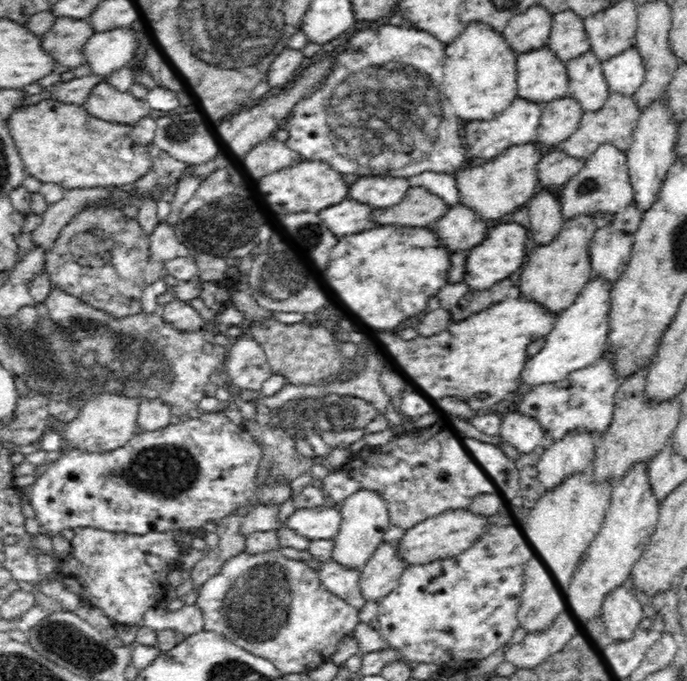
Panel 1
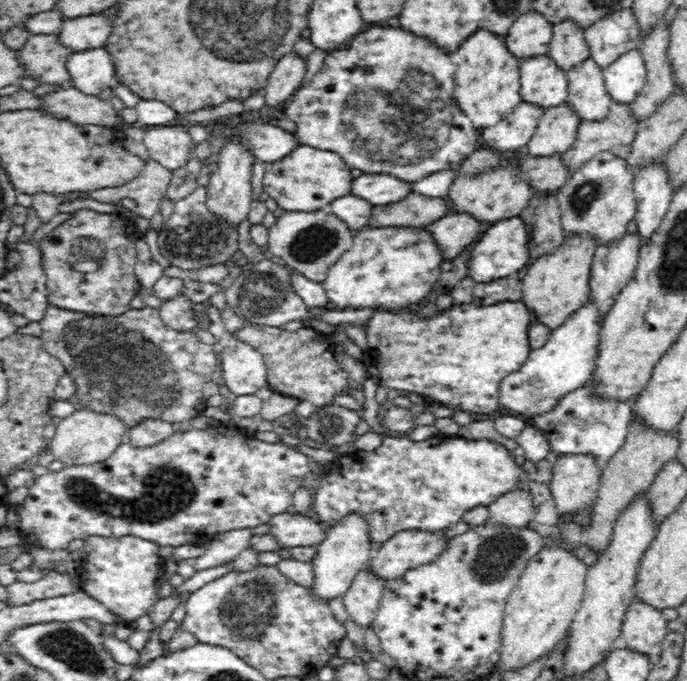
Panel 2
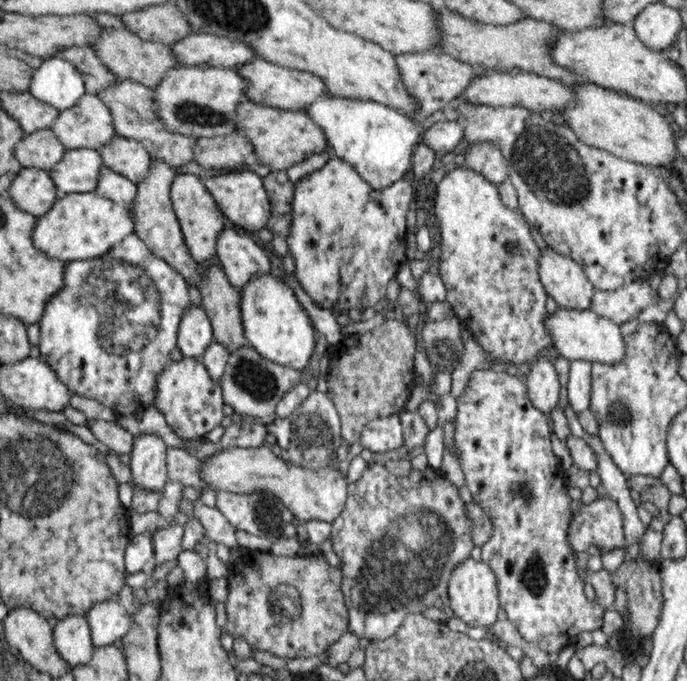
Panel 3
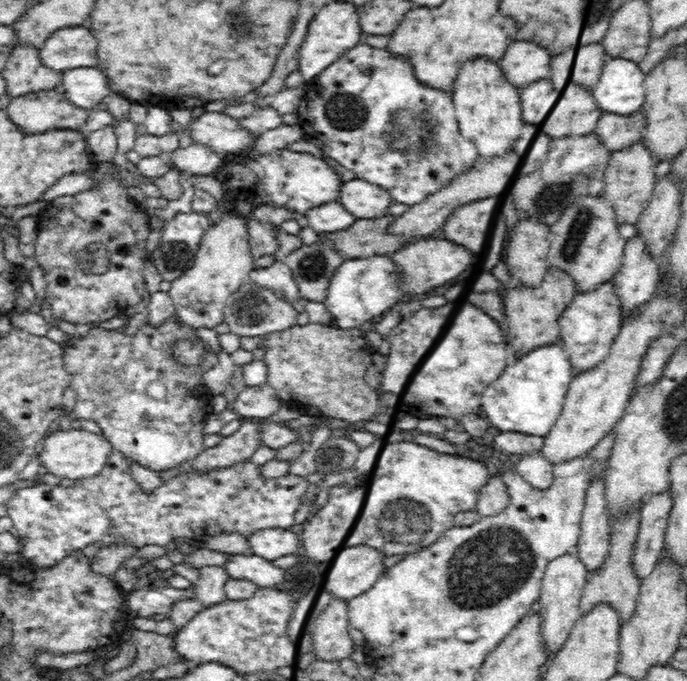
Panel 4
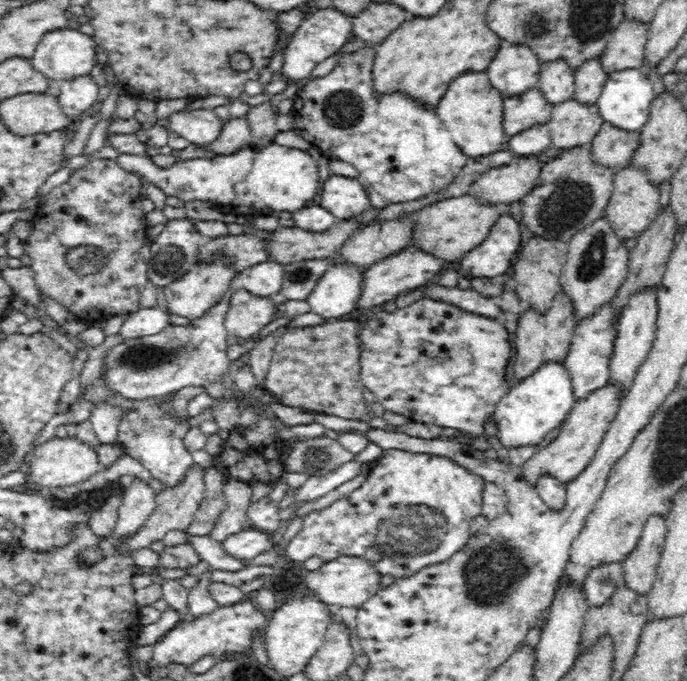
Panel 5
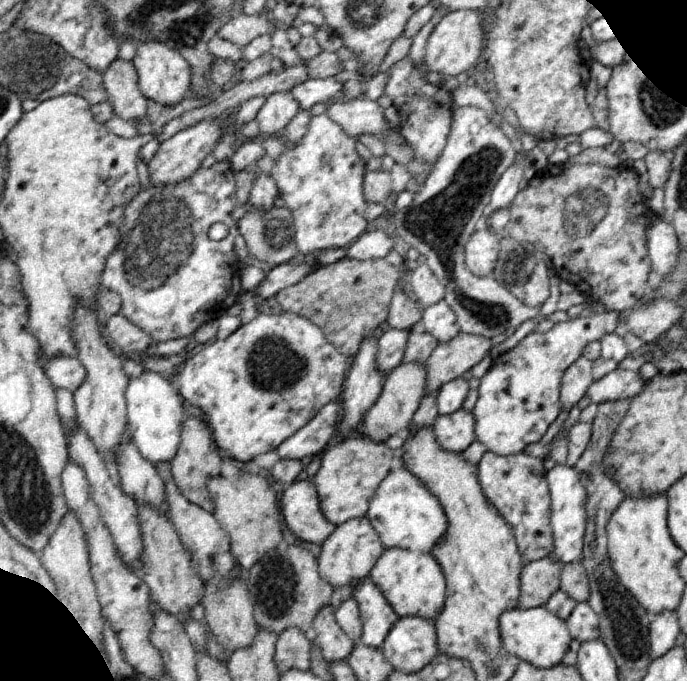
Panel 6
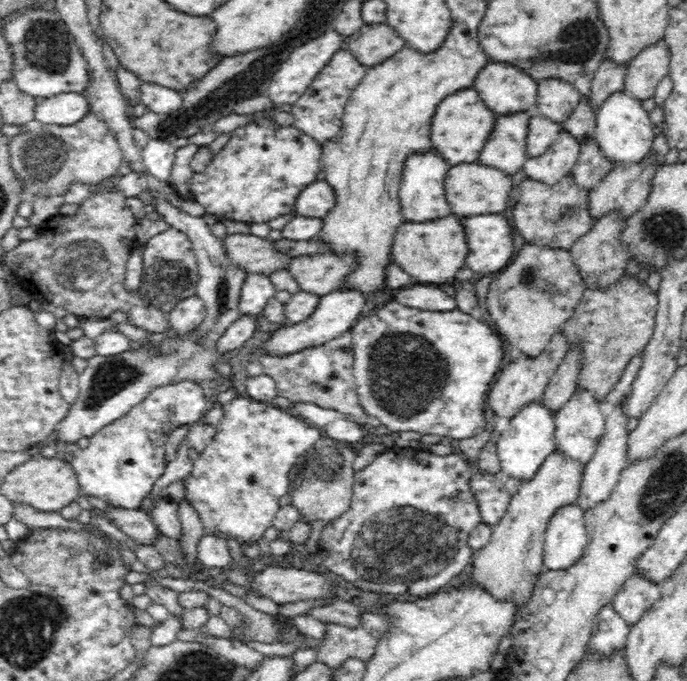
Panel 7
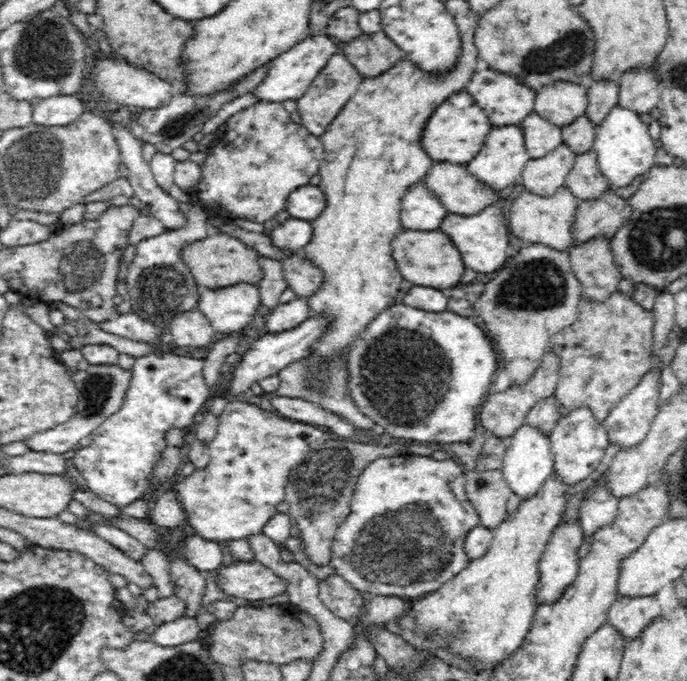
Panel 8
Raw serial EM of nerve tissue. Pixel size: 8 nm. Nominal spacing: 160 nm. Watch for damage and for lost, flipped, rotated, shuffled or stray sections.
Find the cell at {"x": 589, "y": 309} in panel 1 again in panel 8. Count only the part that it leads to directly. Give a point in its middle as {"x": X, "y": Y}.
{"x": 529, "y": 461}

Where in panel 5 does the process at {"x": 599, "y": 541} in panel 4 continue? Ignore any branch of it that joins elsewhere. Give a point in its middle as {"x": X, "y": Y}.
{"x": 600, "y": 588}

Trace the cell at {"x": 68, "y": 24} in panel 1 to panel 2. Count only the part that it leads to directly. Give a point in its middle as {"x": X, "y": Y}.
{"x": 43, "y": 56}

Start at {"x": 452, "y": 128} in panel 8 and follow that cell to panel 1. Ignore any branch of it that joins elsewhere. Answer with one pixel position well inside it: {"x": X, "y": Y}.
{"x": 481, "y": 73}

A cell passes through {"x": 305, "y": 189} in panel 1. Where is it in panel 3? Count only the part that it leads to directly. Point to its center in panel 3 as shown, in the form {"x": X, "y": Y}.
{"x": 190, "y": 401}

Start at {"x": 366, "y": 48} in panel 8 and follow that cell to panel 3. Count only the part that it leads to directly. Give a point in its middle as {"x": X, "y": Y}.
{"x": 8, "y": 341}

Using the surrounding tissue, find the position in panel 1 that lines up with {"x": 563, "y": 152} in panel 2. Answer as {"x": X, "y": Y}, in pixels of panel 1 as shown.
{"x": 557, "y": 156}

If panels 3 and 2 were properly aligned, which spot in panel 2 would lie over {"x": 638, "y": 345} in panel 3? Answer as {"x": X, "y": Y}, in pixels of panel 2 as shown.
{"x": 309, "y": 633}

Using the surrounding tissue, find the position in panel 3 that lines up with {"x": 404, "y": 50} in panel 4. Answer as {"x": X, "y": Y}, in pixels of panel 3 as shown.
{"x": 47, "y": 315}

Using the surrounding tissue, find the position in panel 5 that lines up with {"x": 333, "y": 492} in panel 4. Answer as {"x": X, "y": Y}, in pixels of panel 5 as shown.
{"x": 322, "y": 488}

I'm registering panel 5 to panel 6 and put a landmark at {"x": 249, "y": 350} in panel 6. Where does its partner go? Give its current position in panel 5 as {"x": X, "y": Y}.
{"x": 417, "y": 401}

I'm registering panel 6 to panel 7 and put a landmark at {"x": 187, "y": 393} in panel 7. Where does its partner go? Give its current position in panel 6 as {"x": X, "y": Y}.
{"x": 417, "y": 193}

